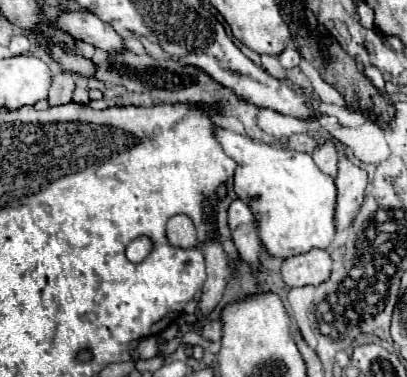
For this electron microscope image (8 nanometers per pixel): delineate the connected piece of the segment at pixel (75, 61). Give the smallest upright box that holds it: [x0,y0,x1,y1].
[47,46,93,78]

